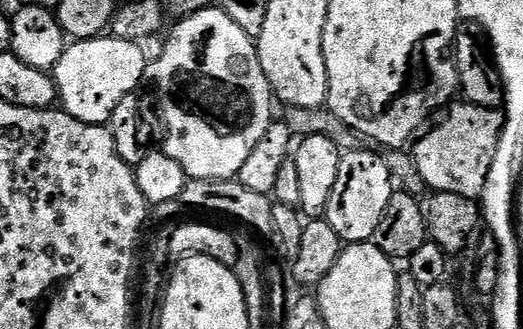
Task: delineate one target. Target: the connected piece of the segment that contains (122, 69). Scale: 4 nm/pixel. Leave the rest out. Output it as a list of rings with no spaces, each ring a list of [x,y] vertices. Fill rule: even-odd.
[[[111,36],[65,45],[62,60],[58,60],[54,71],[59,105],[70,116],[91,126],[111,123],[114,108],[118,108],[122,96],[137,93],[141,89],[140,81],[145,81],[146,61],[142,47],[140,42]]]

